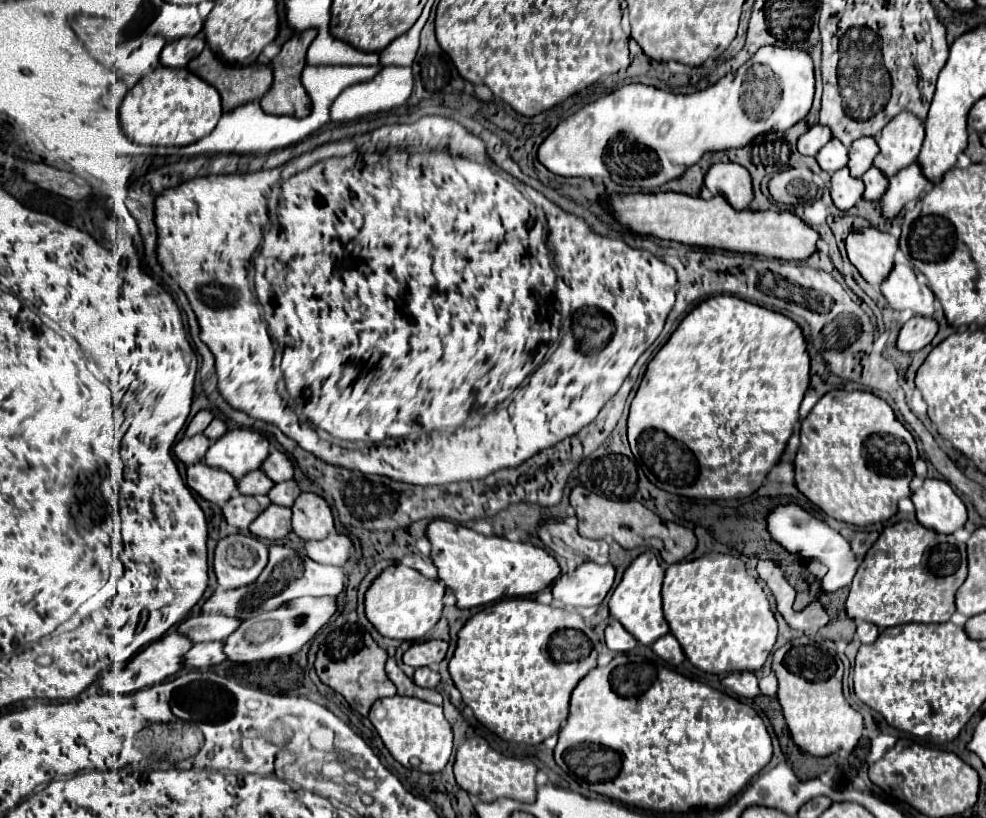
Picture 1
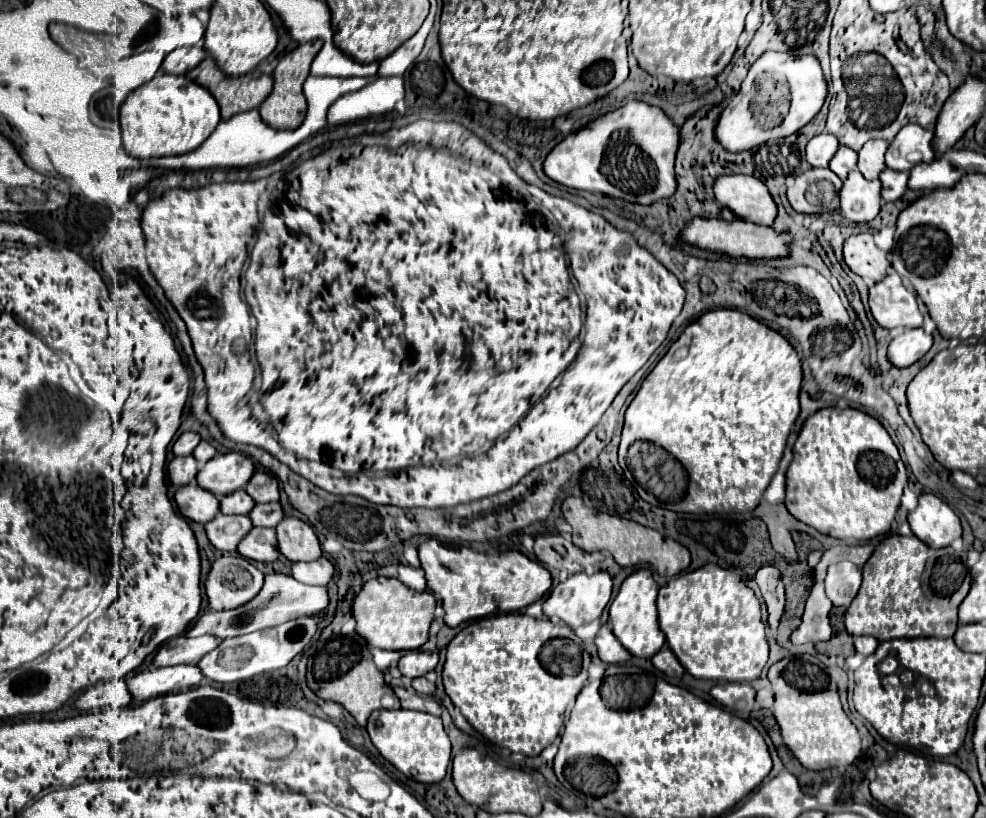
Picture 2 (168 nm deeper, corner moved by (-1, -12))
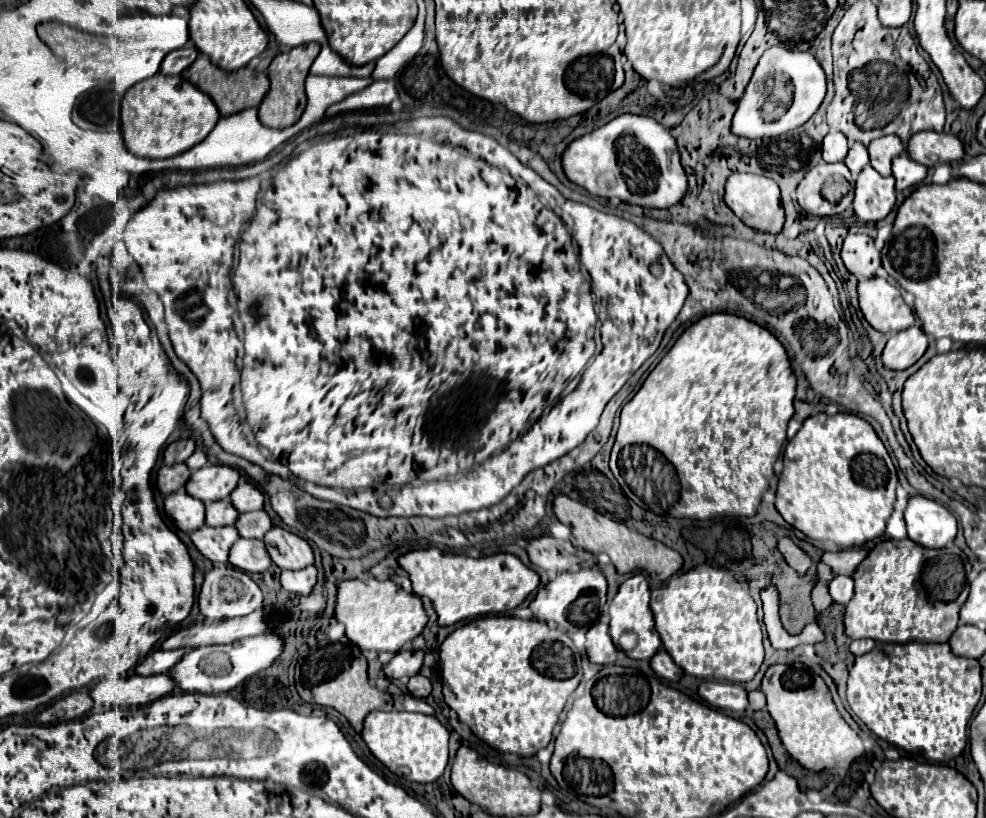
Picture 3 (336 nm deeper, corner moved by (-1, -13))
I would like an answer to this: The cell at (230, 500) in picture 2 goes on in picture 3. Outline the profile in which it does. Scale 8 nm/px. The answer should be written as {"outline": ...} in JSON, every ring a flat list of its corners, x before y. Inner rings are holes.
{"outline":[[218,500,206,506,206,526,218,528,218,526,232,526,238,518,238,512,232,508,230,500]]}

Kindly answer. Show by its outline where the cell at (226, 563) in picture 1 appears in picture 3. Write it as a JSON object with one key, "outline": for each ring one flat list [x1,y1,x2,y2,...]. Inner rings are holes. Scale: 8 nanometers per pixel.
{"outline":[[222,566,222,568,212,568,204,576,202,590,198,594,198,608,202,616,210,620,224,620,234,616,246,616,260,606,262,606,262,590,246,572,240,572,238,568,232,566]]}

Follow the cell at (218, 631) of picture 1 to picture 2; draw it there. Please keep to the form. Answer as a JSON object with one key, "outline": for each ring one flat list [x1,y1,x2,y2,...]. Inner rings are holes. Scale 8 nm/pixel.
{"outline":[[180,635,160,647,160,651,154,657,154,665,168,667,168,665,180,665,180,663,198,663,206,653,210,653,218,645,220,645,220,639,214,635,200,635,200,637]]}

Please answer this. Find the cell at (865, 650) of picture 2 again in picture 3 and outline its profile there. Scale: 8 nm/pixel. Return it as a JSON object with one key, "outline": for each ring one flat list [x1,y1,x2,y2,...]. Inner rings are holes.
{"outline":[[852,640,852,644,850,644,850,652,854,654,854,656,860,656,860,654,866,654,866,652,870,652,872,648,874,648,874,640]]}

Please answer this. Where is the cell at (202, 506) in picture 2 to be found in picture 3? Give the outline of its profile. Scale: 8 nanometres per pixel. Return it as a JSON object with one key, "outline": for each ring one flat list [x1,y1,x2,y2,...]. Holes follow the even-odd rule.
{"outline":[[184,490,166,496,164,512,182,532,194,532,204,526,204,504,188,496]]}

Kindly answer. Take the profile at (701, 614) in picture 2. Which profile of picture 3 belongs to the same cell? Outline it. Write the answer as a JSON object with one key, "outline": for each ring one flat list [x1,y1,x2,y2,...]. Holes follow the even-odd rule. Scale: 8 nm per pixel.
{"outline":[[702,564,680,576,670,578,668,584,664,584,660,590,658,588,652,590,650,610,654,614,662,646,684,672,692,676,738,684,752,680,754,674,758,672,764,660,764,646,762,646,762,630,756,616,756,604,750,598,746,585,736,580,729,570]]}

